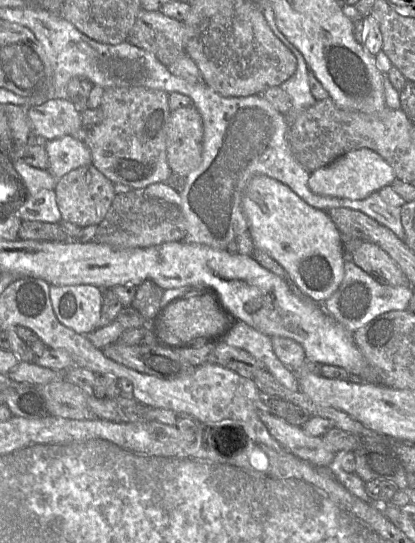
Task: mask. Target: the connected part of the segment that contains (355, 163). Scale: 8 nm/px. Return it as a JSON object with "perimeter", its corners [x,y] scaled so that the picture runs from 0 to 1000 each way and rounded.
{"perimeter":[[[875,271],[846,276],[795,302],[749,317],[742,344],[766,359],[863,368],[940,341],[952,328],[949,311],[911,282]]]}

